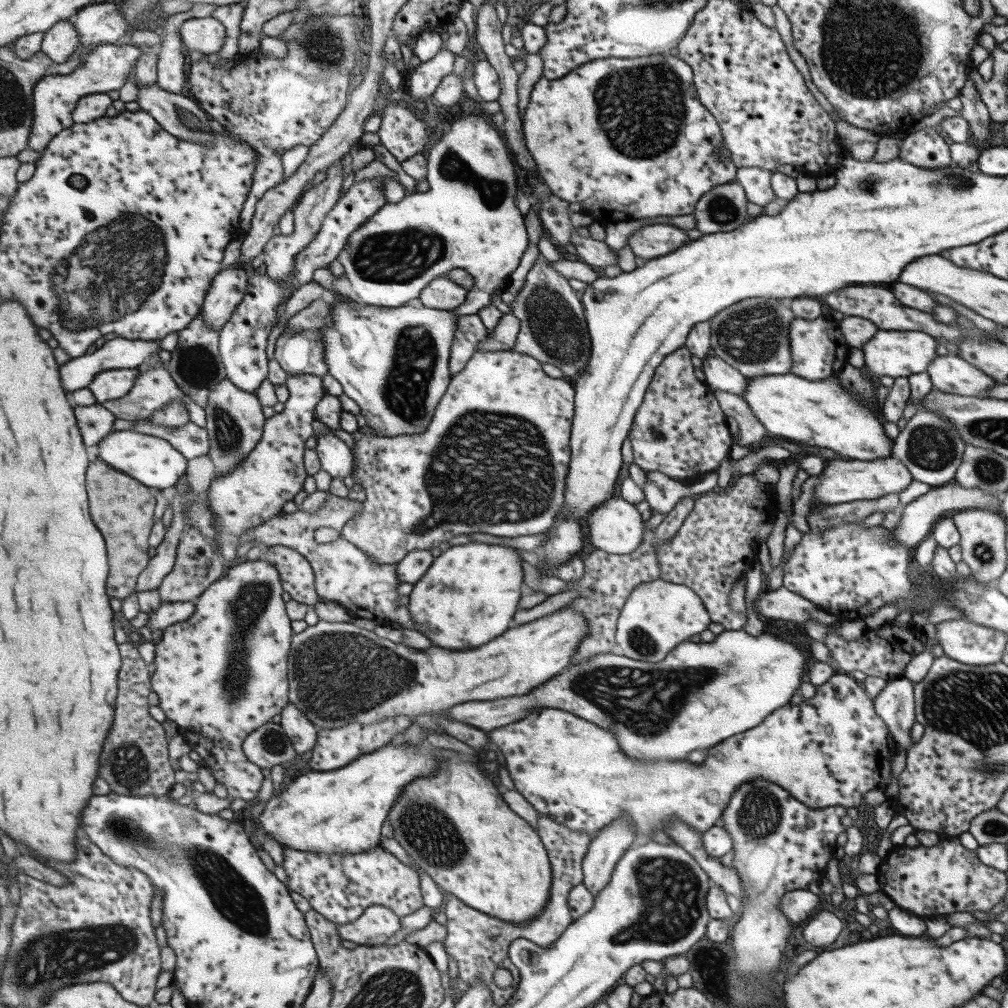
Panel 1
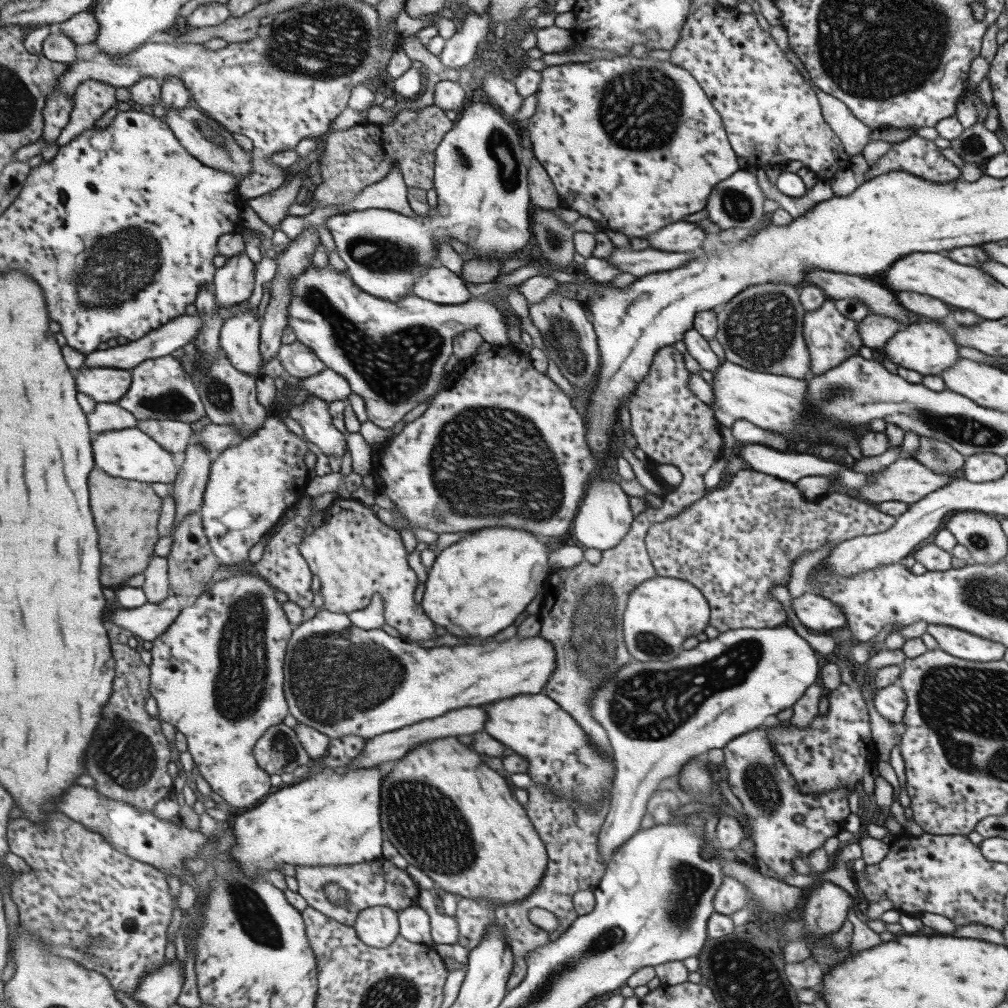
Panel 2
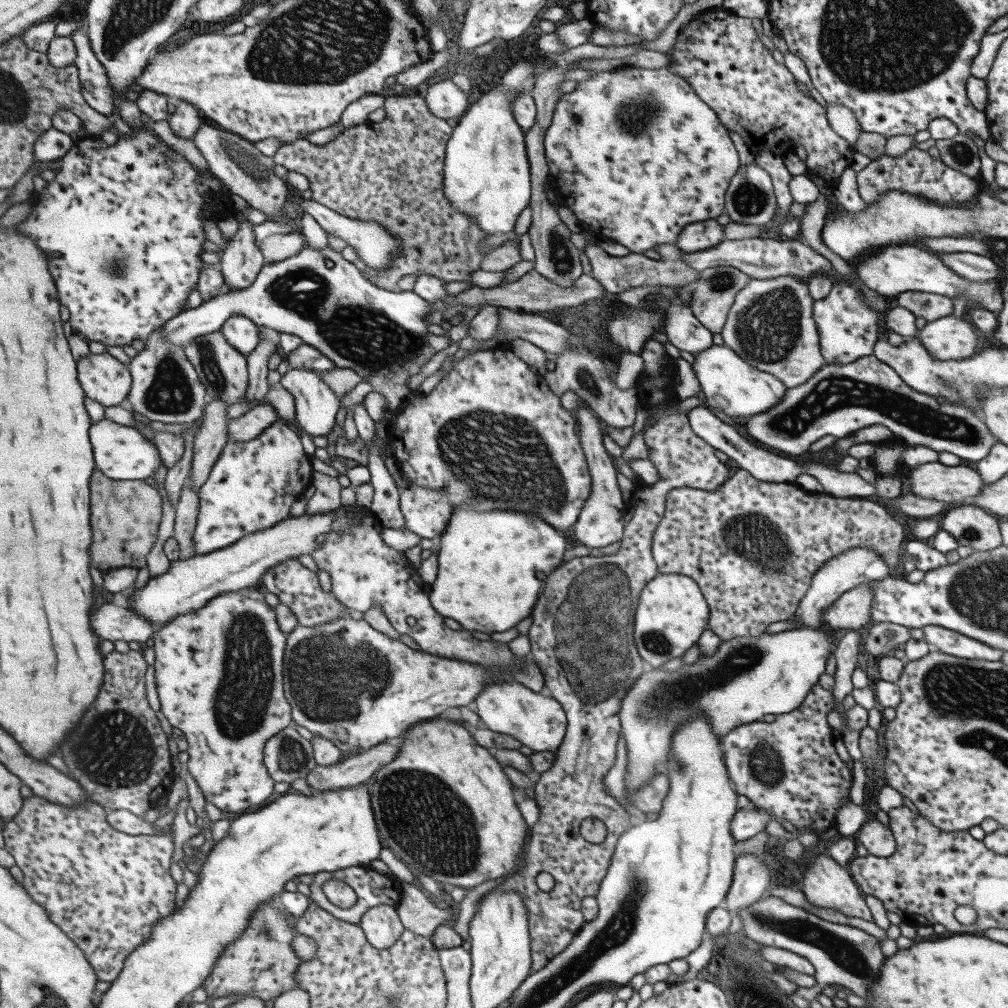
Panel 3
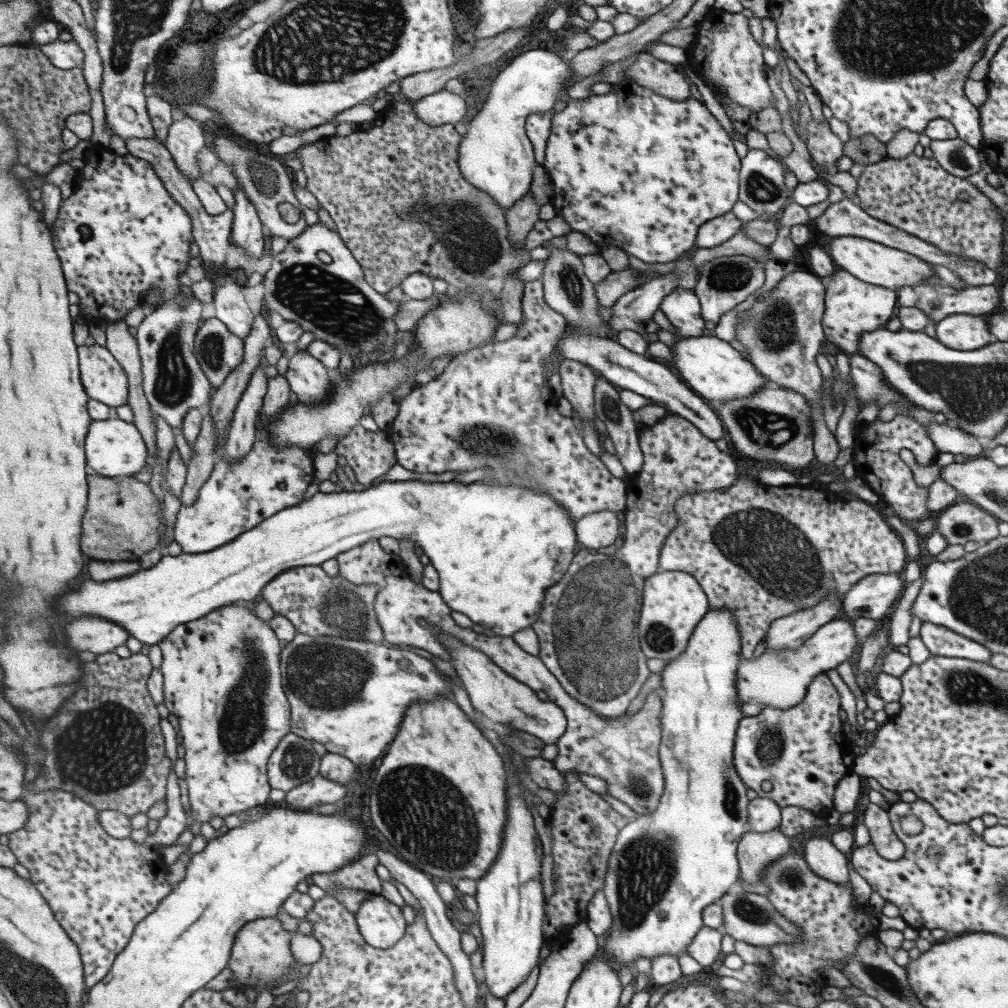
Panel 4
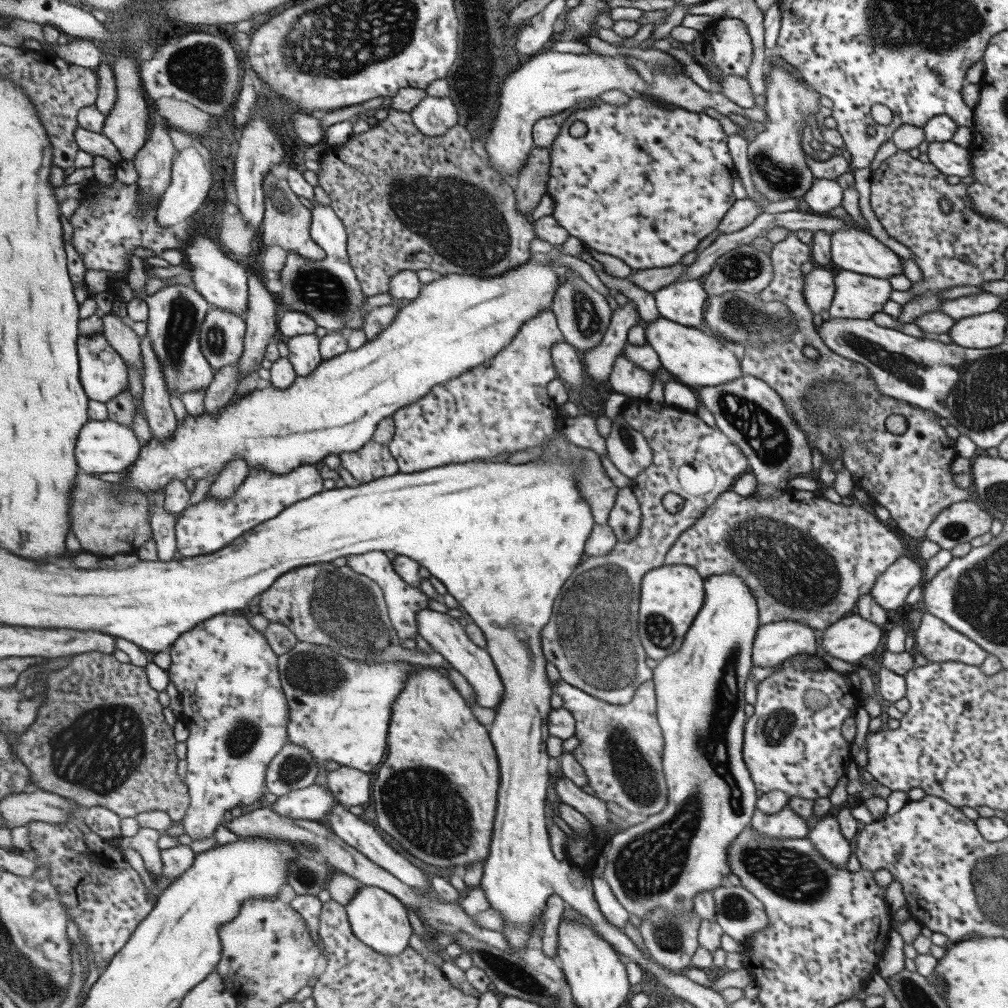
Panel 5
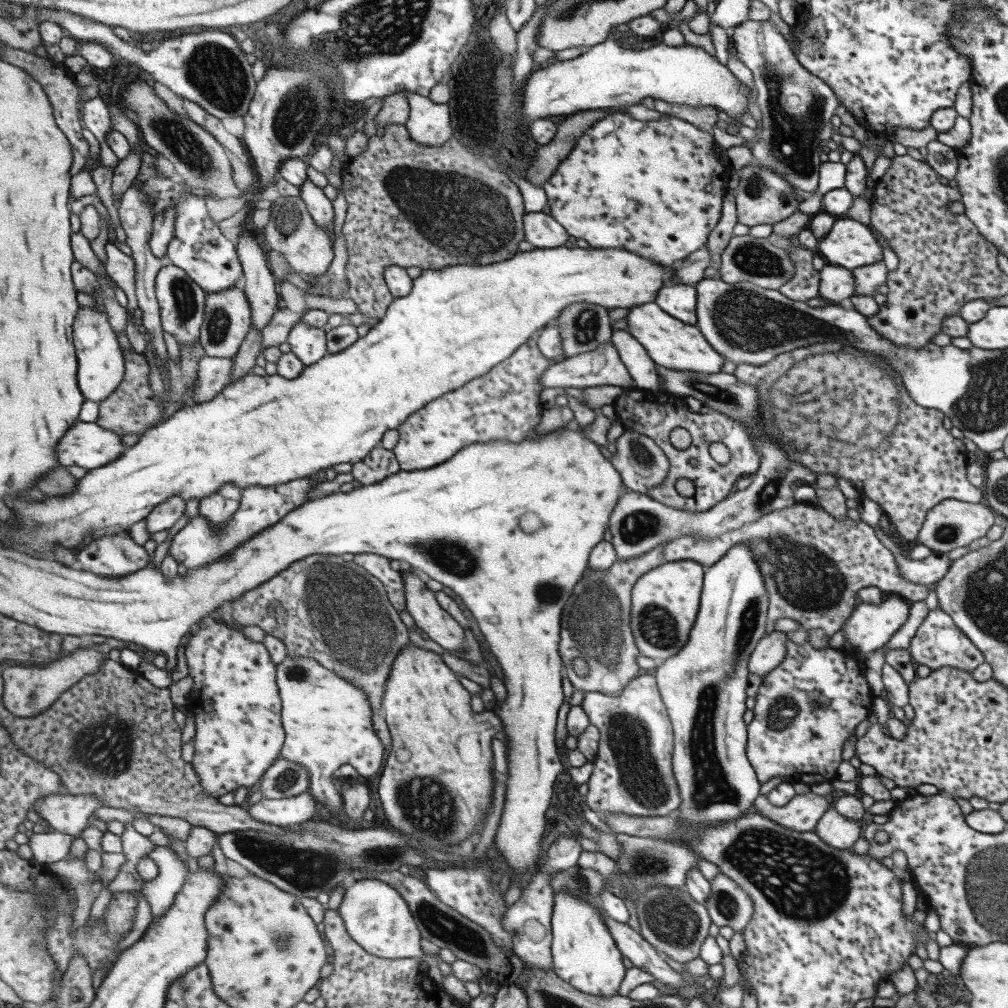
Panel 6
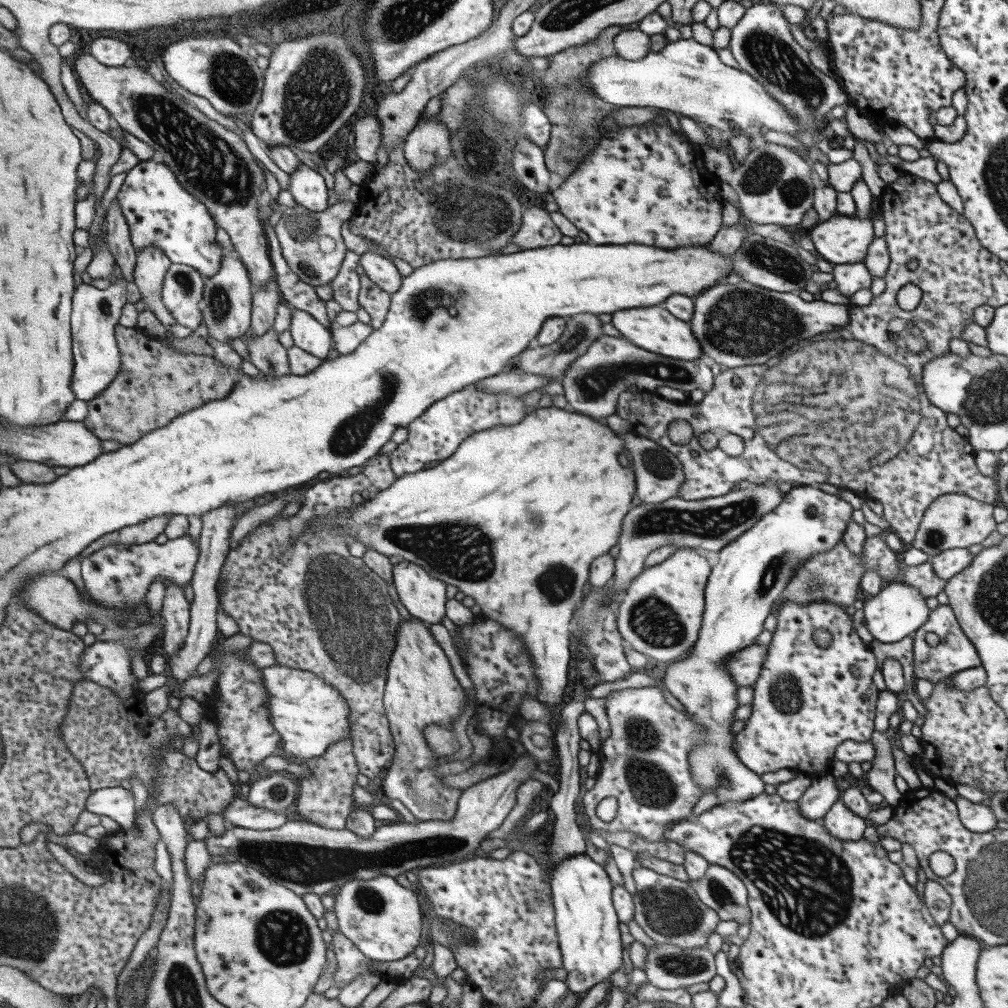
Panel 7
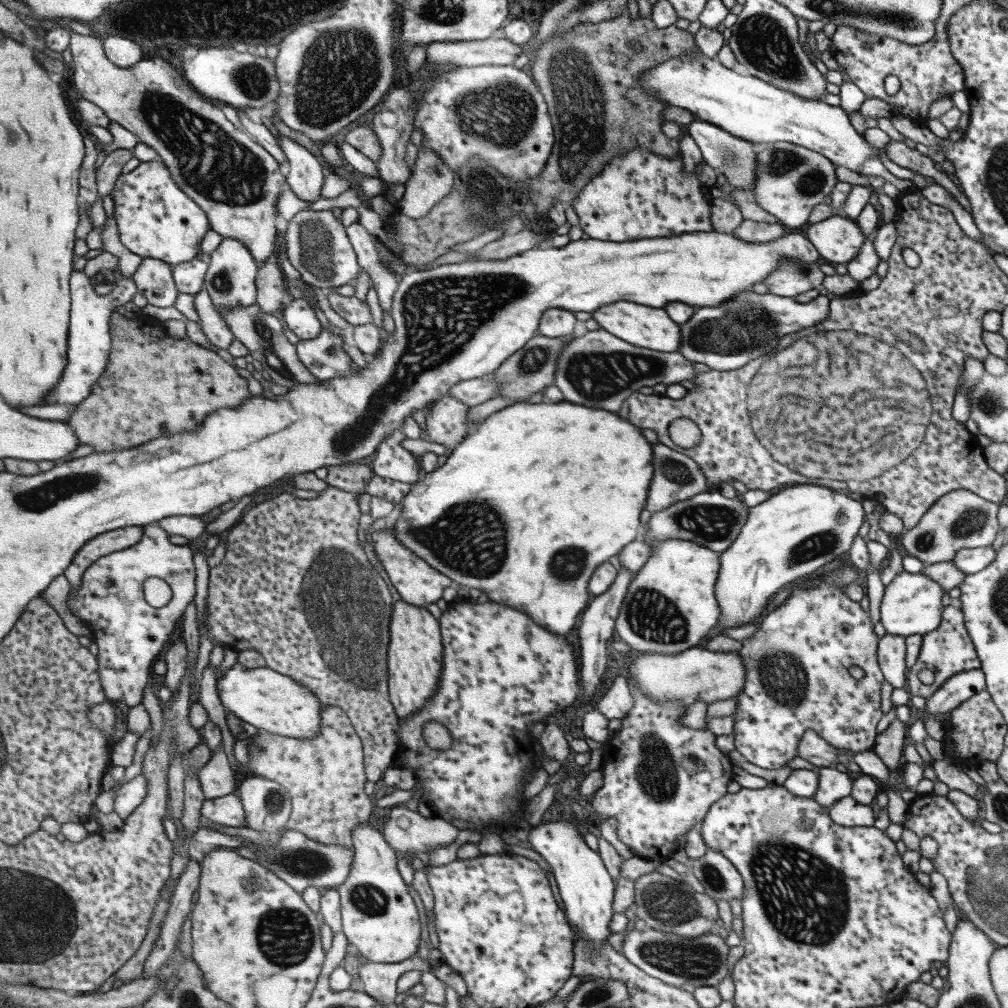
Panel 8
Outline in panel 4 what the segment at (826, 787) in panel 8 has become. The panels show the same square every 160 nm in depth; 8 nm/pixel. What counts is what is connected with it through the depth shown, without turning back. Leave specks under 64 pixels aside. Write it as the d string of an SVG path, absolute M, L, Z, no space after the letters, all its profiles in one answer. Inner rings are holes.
M779 827L767 832L744 832L736 846L739 879L749 884L759 882L768 862L787 853L790 846L791 837L784 836Z

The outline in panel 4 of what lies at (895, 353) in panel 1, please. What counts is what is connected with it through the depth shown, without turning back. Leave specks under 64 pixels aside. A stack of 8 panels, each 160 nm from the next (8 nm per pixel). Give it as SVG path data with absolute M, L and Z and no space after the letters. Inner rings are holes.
M967 312L951 314L934 326L935 338L947 348L958 351L974 351L991 340L988 322L981 315L969 315Z

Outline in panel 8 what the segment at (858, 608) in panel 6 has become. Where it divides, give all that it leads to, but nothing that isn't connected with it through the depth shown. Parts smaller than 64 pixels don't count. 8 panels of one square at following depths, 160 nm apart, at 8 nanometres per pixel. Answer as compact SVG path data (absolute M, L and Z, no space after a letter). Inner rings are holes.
M903 570L899 571L890 583L884 586L877 628L883 628L881 633L898 634L904 637L924 635L935 630L940 623L943 593L941 585L923 573L909 574Z

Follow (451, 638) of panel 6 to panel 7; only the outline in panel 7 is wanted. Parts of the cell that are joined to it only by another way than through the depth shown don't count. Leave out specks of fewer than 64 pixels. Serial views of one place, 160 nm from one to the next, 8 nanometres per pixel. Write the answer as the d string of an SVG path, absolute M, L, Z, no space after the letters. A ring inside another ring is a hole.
M404 560L394 565L393 576L400 602L411 616L425 621L427 625L443 622L443 618L447 614L446 605L449 602L449 598L445 596L447 583L444 580L431 576L427 569L410 560Z

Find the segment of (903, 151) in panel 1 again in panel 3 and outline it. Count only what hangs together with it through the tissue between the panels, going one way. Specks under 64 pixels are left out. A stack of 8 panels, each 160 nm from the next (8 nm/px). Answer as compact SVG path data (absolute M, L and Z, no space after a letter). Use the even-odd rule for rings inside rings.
M912 146L907 152L899 156L883 155L872 160L862 170L856 172L856 194L861 197L865 204L872 204L888 190L898 190L922 196L930 202L936 202L940 206L962 206L974 200L978 193L977 184L972 177L965 176L946 164L940 159L933 158L925 150Z

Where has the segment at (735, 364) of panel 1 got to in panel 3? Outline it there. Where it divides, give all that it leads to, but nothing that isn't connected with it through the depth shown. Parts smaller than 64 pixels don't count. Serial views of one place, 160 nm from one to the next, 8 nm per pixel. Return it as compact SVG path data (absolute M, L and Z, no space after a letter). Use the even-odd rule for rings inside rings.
M792 276L751 279L735 295L720 335L723 345L733 349L749 366L793 388L811 378L824 364L812 317L813 300L805 280Z

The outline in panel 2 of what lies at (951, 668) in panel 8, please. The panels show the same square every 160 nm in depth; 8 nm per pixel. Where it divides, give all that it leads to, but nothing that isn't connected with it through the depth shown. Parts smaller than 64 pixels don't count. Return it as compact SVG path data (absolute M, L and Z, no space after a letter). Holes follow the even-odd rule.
M928 624L925 632L937 642L937 648L955 658L976 663L1003 660L1005 648L998 642L940 624Z

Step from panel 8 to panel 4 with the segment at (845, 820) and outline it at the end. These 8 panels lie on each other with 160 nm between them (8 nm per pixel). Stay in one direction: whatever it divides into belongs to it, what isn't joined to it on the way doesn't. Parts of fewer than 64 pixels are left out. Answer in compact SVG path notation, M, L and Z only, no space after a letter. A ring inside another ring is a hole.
M811 837L805 842L802 857L806 865L821 878L830 880L835 884L842 885L848 881L847 870L851 867L847 855L844 855L838 848L835 848L829 838Z

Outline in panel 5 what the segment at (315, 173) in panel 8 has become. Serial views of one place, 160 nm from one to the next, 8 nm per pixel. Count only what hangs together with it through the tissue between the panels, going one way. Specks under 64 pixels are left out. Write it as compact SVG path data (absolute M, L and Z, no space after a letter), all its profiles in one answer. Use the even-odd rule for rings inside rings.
M314 204L312 208L311 236L327 253L325 260L306 260L304 256L289 251L285 269L281 271L282 290L278 295L280 306L290 305L293 310L309 313L318 326L328 332L343 328L364 330L366 294L362 291L360 280L353 269L348 253L348 230L343 220L331 205Z

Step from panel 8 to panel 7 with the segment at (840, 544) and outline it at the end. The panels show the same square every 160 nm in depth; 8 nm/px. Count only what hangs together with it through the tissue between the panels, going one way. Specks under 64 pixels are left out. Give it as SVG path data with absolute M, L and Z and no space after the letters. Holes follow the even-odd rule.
M811 485L793 486L783 496L781 504L761 516L753 527L743 532L736 540L717 551L717 564L710 568L703 595L703 613L697 640L691 647L687 657L669 663L662 678L662 684L686 710L685 715L694 723L699 723L706 732L703 743L693 745L688 753L688 761L693 782L702 790L702 794L713 792L717 794L717 804L736 803L757 796L763 792L763 782L757 773L751 772L741 764L733 751L735 733L729 733L733 712L738 707L735 698L737 686L731 680L730 674L724 668L726 656L752 644L755 637L763 630L763 620L771 612L771 606L785 590L790 576L806 558L812 554L827 552L833 545L842 541L843 531L851 520L852 508L847 502L839 500L836 495L824 492Z

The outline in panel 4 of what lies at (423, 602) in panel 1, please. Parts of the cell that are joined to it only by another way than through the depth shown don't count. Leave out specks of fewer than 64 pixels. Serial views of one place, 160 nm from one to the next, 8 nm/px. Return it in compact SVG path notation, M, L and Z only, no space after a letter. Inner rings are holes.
M407 480L407 482L381 482L376 486L366 486L362 492L333 492L331 494L323 494L317 492L308 500L304 500L301 504L287 510L277 513L275 516L264 520L256 528L245 532L239 539L233 540L232 543L225 544L224 547L216 548L211 552L199 554L187 554L181 552L180 555L170 556L165 554L164 557L153 568L141 569L139 572L119 578L119 580L105 580L105 582L97 582L97 580L85 580L81 582L79 588L73 588L71 592L65 594L65 600L59 600L59 612L69 614L69 616L101 616L107 618L111 622L120 624L126 628L133 637L138 639L142 644L146 645L161 645L162 642L181 624L191 622L192 620L199 620L204 616L211 615L219 608L229 607L231 605L247 604L251 605L258 601L264 592L264 588L272 582L276 576L289 569L301 566L319 566L331 558L337 558L342 552L352 550L369 543L369 541L378 541L383 537L391 537L399 542L407 539L423 550L423 553L430 559L432 566L441 574L440 587L441 596L445 602L449 602L451 610L457 610L461 614L467 614L468 618L476 625L483 628L490 629L495 635L512 637L518 632L522 632L526 628L533 627L540 619L541 611L543 611L543 604L545 603L547 590L549 587L555 586L561 582L564 572L568 570L568 566L574 558L575 552L575 530L574 524L565 512L565 508L561 510L561 504L555 502L555 498L551 498L547 492L537 492L537 490L529 490L517 484L461 484L461 482L421 482L421 480Z

